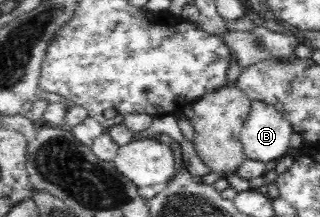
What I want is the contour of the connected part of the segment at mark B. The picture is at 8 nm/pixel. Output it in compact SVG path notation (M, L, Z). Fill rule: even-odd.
M252 103L240 133L244 153L248 159L261 161L263 164L279 161L292 151L289 137L293 126L271 103Z

